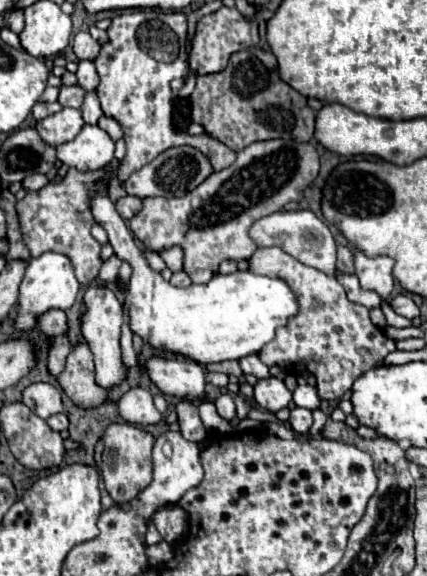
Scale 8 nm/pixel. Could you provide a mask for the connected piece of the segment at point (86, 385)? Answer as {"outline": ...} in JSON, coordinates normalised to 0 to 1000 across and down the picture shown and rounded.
{"outline":[[[197,594],[164,611],[136,667],[183,708],[225,708],[253,698],[253,677],[230,670],[220,660],[215,611]]]}

